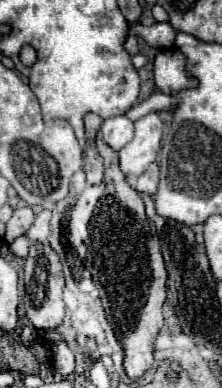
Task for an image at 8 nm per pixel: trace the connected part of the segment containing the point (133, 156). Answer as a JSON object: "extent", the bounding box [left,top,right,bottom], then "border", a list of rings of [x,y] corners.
{"extent":[119,113,161,179],"border":[[[149,113],[135,121],[135,137],[119,151],[119,167],[131,179],[139,177],[155,159],[161,149],[161,119],[157,113]]]}

